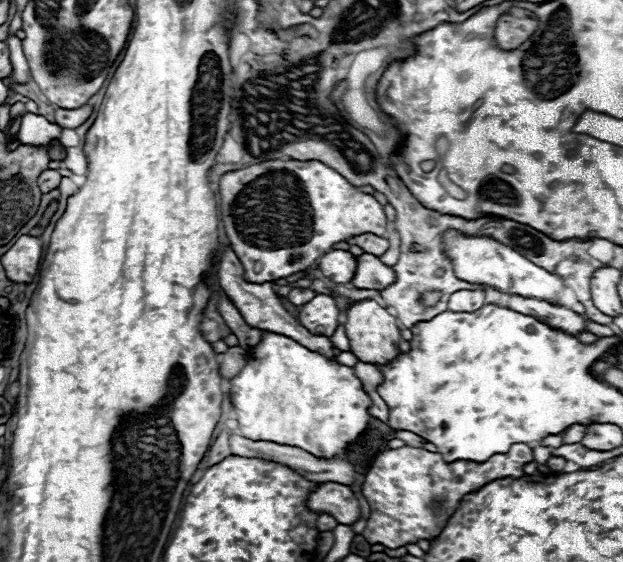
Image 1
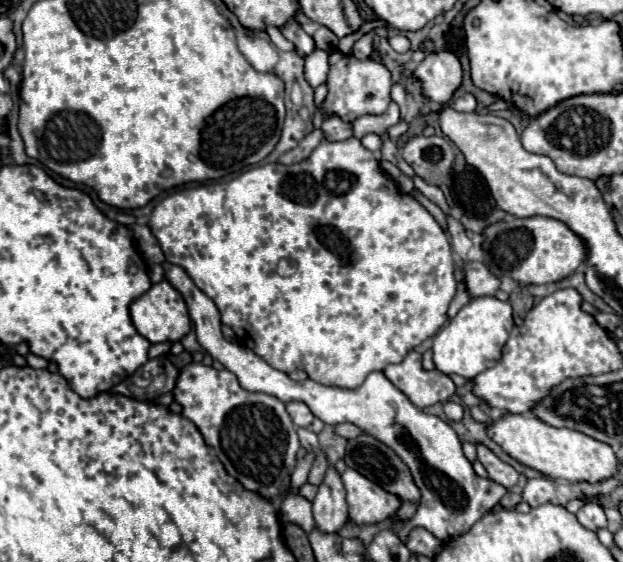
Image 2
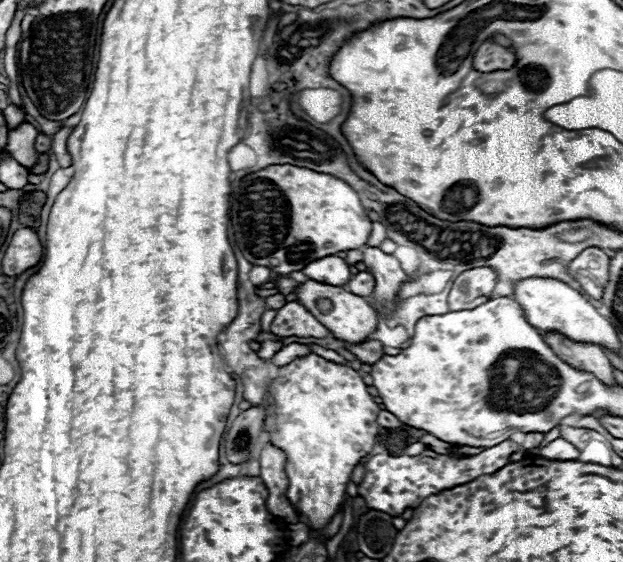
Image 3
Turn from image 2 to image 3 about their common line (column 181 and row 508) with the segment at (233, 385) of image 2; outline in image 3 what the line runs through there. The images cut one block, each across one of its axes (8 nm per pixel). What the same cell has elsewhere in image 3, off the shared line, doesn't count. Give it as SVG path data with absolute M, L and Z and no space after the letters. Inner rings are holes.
M500 442L492 448L486 448L484 452L476 456L456 458L448 454L436 454L434 450L426 448L418 456L390 456L390 454L376 454L366 460L366 476L360 482L358 494L366 500L368 508L376 508L382 512L388 512L390 516L402 514L408 506L416 508L424 498L430 494L438 494L446 488L454 488L460 484L466 484L482 474L492 474L506 466L510 462L510 454L518 450L516 442Z

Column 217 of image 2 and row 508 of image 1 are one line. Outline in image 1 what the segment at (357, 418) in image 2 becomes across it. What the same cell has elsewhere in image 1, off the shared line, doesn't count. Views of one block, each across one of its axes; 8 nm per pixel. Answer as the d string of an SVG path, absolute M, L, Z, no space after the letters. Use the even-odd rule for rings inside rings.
M324 482L310 492L306 506L318 514L330 514L340 524L352 524L360 516L360 506L352 490L338 482Z

